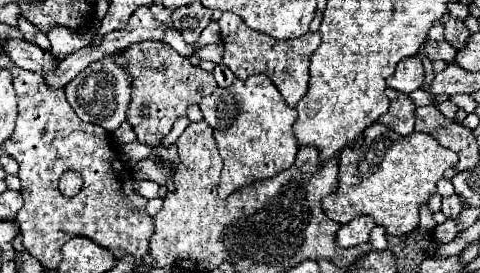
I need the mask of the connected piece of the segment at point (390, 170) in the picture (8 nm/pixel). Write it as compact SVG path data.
M379 122L369 126L363 138L359 148L345 148L341 152L339 188L323 200L323 212L339 224L347 224L355 216L365 214L371 216L375 224L381 224L387 234L407 236L419 224L419 208L429 202L443 172L453 168L459 156L439 146L439 142L427 134L413 132L401 136Z

